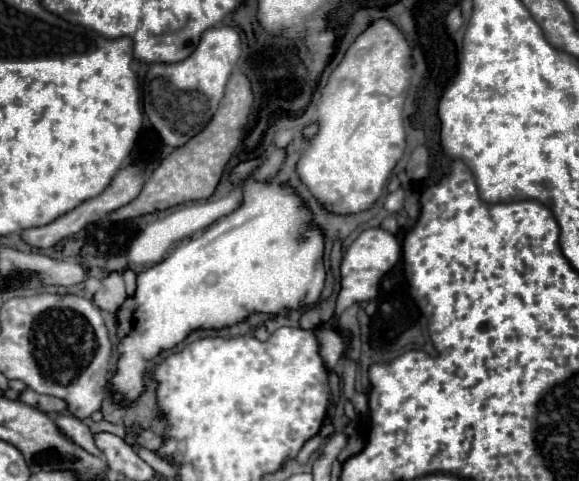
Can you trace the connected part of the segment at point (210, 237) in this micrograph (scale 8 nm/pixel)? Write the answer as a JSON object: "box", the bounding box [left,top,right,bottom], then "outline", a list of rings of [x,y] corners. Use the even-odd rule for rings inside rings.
{"box":[108,154,326,408],"outline":[[[266,154],[262,156],[256,156],[256,158],[250,158],[250,160],[244,160],[244,162],[238,162],[232,172],[230,172],[230,182],[234,186],[240,188],[242,192],[242,204],[230,212],[228,216],[224,216],[222,220],[214,222],[212,226],[208,226],[204,232],[192,236],[190,240],[182,240],[176,248],[172,248],[172,252],[166,256],[166,260],[150,266],[148,270],[140,272],[138,278],[136,278],[136,292],[132,296],[128,296],[124,300],[124,304],[118,308],[116,312],[116,320],[118,320],[118,362],[116,362],[116,372],[110,376],[108,380],[108,386],[110,386],[110,400],[112,404],[120,406],[120,408],[130,408],[130,404],[134,404],[142,392],[146,390],[146,368],[148,368],[148,362],[154,360],[158,354],[162,354],[164,350],[172,350],[176,348],[180,342],[184,342],[188,338],[190,332],[194,330],[220,330],[220,328],[226,328],[226,326],[236,326],[240,322],[246,322],[252,314],[258,314],[258,312],[264,312],[272,318],[276,318],[278,314],[282,312],[288,312],[288,310],[298,310],[302,306],[310,306],[310,304],[316,304],[320,300],[320,294],[324,290],[324,280],[326,280],[326,268],[324,268],[324,230],[314,222],[314,214],[312,210],[304,204],[304,200],[296,194],[296,190],[286,184],[286,182],[262,182],[262,180],[256,180],[254,178],[254,172],[264,164],[266,160]]]}

